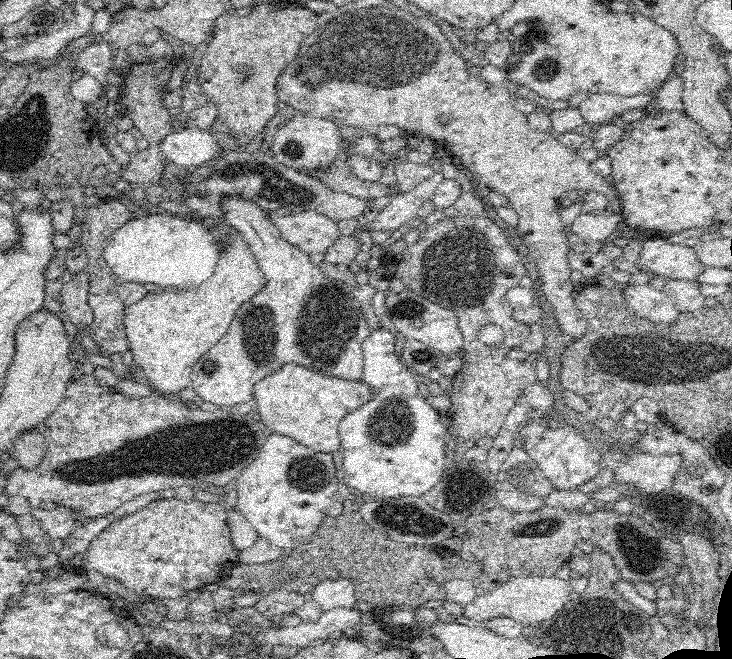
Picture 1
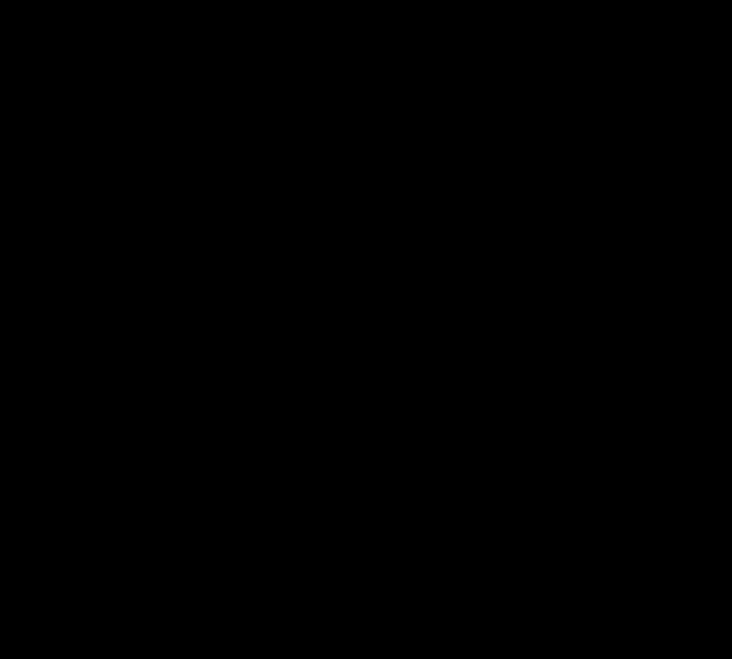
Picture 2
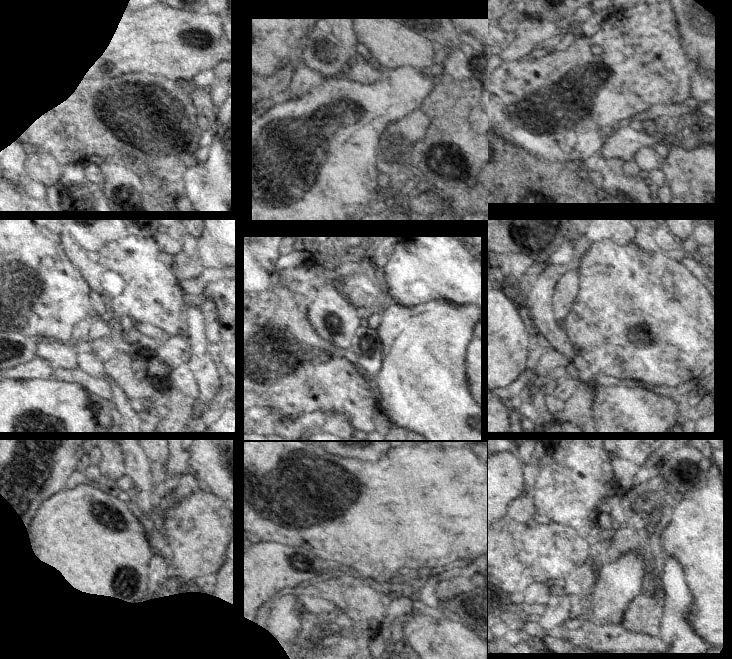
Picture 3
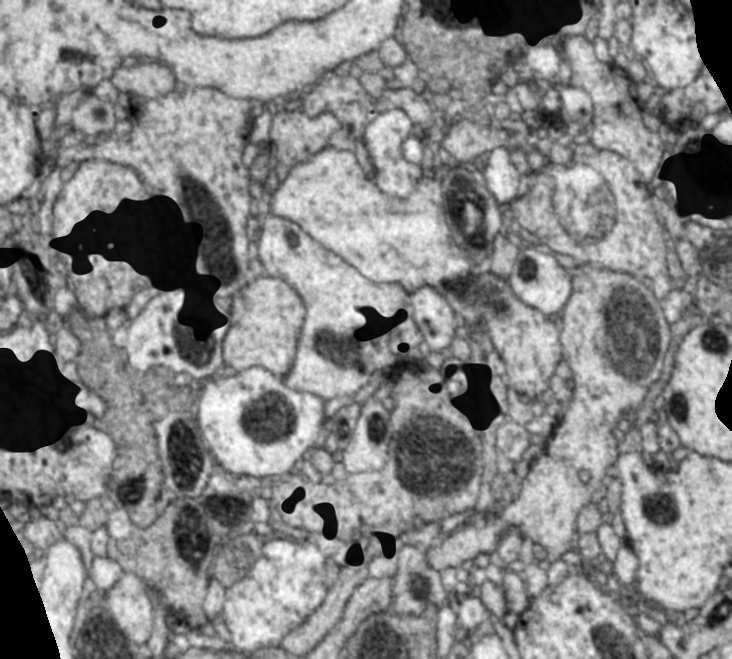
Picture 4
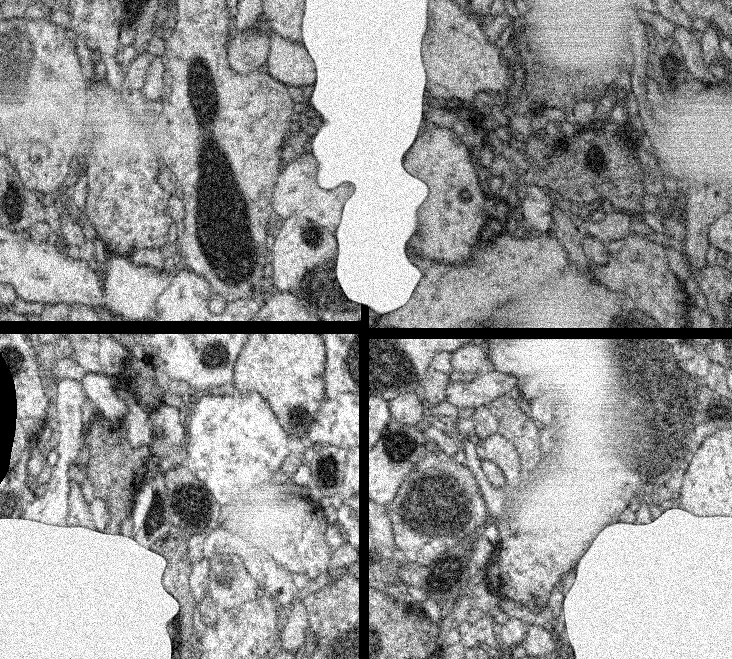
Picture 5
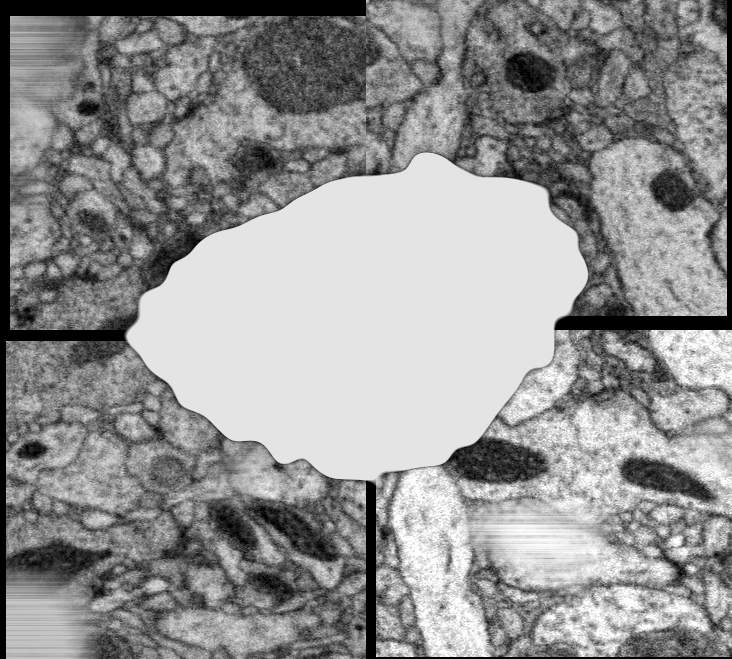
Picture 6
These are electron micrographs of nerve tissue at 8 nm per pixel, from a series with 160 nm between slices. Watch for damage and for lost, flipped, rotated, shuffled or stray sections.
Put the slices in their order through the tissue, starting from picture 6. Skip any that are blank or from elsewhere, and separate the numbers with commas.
6, 5, 1, 4, 3

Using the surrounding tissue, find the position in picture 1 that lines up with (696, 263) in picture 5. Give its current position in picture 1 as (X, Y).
(253, 1)

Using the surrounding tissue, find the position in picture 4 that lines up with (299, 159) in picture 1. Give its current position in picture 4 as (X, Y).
(504, 290)

